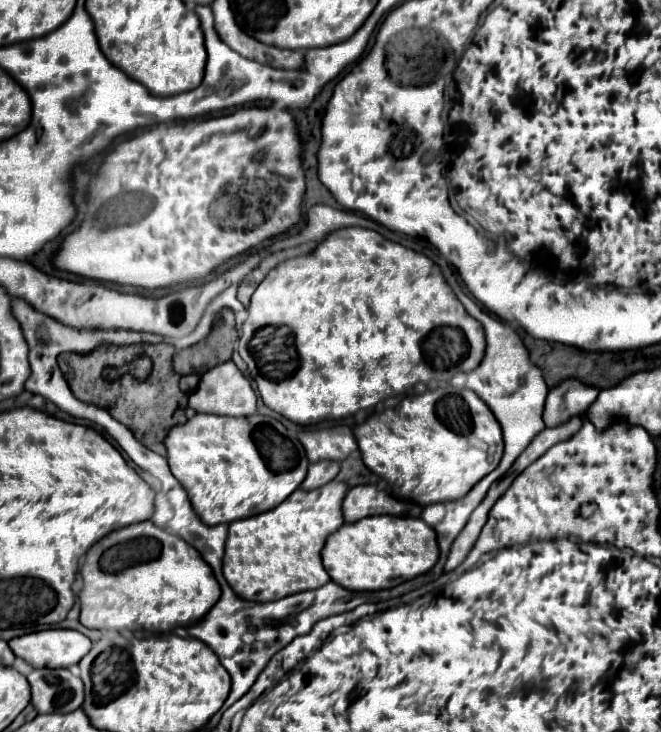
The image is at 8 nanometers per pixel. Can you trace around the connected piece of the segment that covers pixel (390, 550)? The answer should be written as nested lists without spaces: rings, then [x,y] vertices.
[[[366,517],[342,525],[322,549],[322,561],[332,581],[350,591],[392,589],[404,581],[428,573],[438,561],[436,531],[414,517]]]

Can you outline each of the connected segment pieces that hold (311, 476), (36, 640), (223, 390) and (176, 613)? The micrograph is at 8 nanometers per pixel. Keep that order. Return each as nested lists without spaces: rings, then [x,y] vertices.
[[[330,461],[312,463],[310,469],[308,469],[308,475],[306,475],[304,483],[302,483],[302,489],[304,491],[318,489],[318,487],[330,483],[336,475],[338,475],[338,463],[330,463]]]
[[[44,629],[8,641],[16,657],[34,667],[70,667],[88,653],[90,639],[72,629]]]
[[[228,361],[220,363],[200,379],[198,389],[190,395],[190,407],[196,413],[210,413],[210,415],[232,415],[232,417],[248,417],[256,413],[256,393],[252,391],[250,381],[238,371],[238,367]]]
[[[142,521],[116,529],[94,543],[86,553],[86,563],[82,567],[84,587],[80,591],[80,621],[88,629],[106,629],[106,631],[138,631],[148,629],[152,633],[170,633],[174,627],[188,627],[200,621],[208,609],[220,597],[220,585],[208,569],[208,563],[188,545],[180,541],[174,533],[156,527],[152,521]]]

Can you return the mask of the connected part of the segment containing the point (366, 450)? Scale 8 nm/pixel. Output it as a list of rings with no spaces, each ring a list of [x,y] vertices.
[[[452,385],[426,391],[424,395],[404,397],[395,408],[386,409],[381,413],[376,412],[362,425],[356,425],[354,435],[364,465],[372,473],[388,481],[394,497],[412,501],[420,507],[456,501],[464,497],[484,475],[498,467],[504,453],[502,429],[492,411],[488,409],[488,405],[470,389],[458,389]]]

